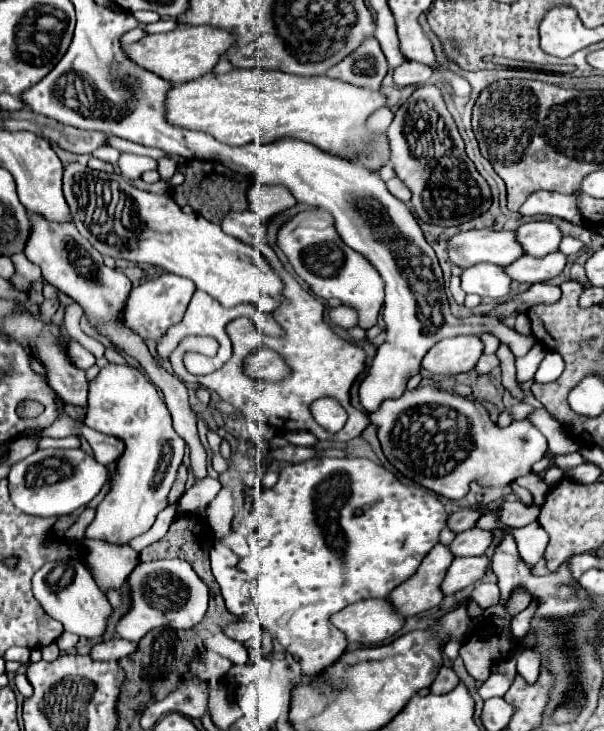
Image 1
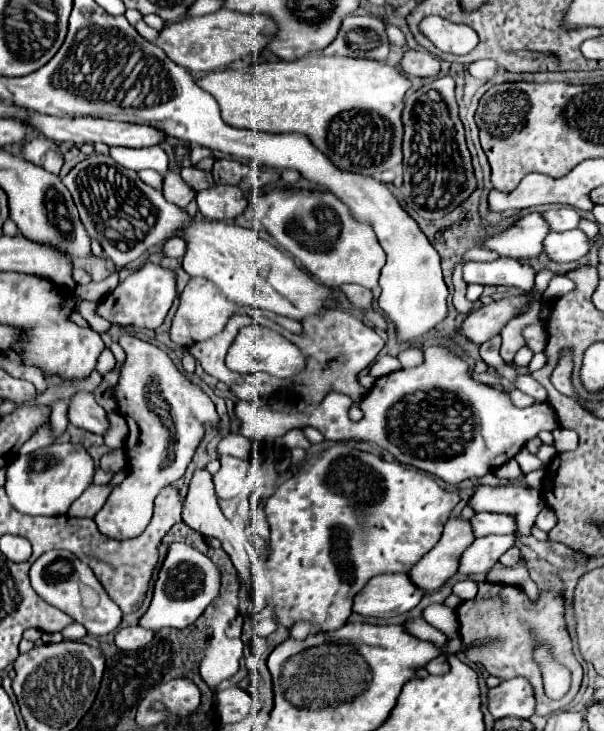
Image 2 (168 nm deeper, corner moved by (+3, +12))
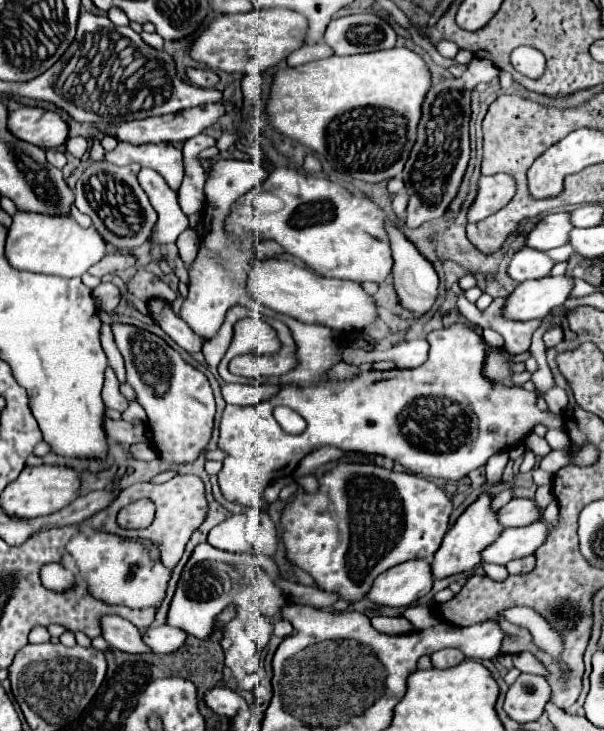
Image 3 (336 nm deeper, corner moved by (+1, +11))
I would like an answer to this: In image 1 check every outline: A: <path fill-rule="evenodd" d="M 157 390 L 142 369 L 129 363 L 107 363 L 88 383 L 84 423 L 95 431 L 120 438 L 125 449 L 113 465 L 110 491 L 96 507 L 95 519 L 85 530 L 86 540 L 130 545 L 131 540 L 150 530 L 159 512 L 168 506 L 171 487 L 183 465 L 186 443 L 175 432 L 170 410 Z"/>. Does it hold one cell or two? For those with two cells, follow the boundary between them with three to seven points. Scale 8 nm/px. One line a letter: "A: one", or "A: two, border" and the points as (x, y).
A: one

